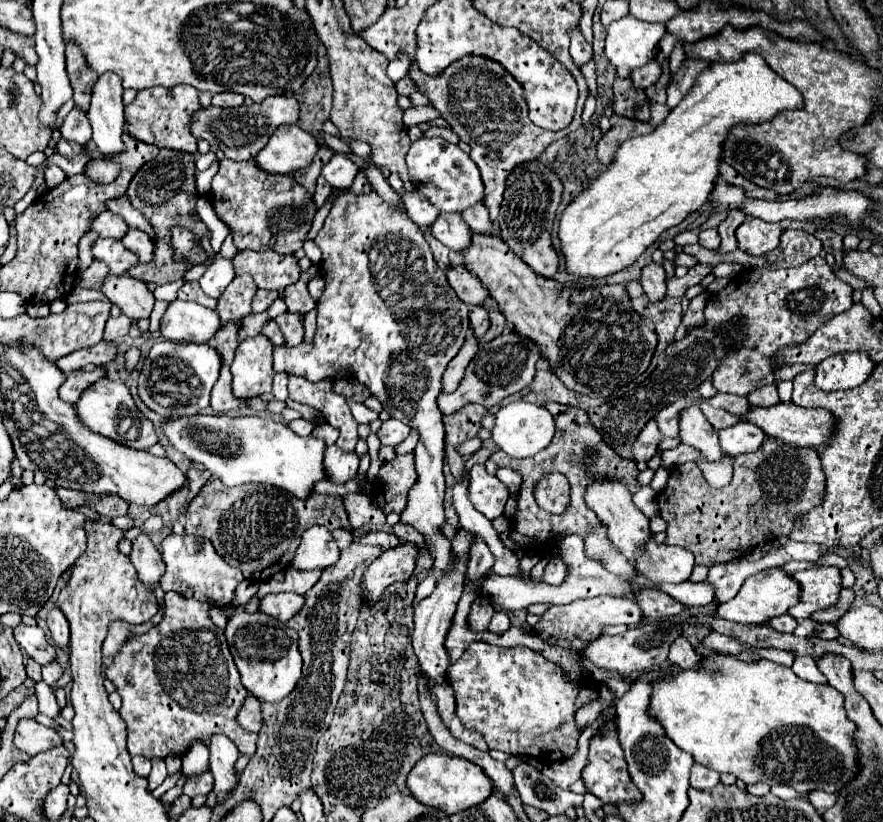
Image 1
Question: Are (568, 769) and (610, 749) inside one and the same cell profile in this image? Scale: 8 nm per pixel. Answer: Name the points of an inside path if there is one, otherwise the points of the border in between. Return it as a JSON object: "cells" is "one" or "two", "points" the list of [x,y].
{"cells":"two","points":[[581,778],[582,770],[584,770],[587,764],[590,740],[599,732],[599,729],[602,727],[602,724],[605,721],[607,721],[608,718]]}

